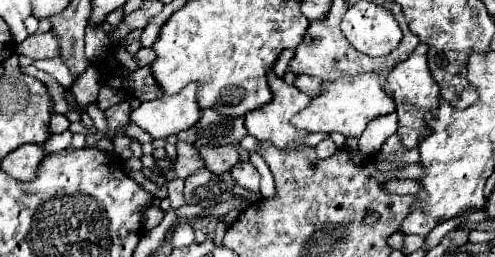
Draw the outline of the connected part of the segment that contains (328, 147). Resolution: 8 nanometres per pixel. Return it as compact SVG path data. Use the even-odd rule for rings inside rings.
M325 138L315 146L315 152L317 152L319 158L329 158L329 156L333 156L337 152L337 146L335 146L335 142L331 138Z

